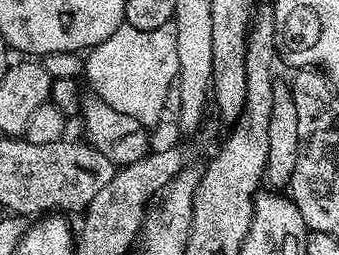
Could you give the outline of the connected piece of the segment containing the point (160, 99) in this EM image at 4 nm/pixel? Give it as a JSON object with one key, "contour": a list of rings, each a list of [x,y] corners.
{"contour":[[[173,22],[164,24],[155,30],[137,30],[125,24],[108,40],[99,46],[93,47],[84,58],[84,78],[94,85],[93,93],[102,99],[104,104],[116,108],[124,116],[136,116],[147,128],[154,125],[162,118],[162,109],[166,106],[166,97],[171,97],[172,87],[178,76],[178,61],[176,60],[176,28]]]}

